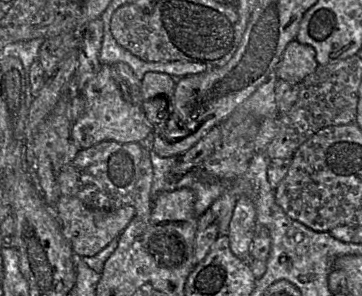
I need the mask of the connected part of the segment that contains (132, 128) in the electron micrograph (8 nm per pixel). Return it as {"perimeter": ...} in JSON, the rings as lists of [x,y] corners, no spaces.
{"perimeter":[[[102,64],[101,71],[90,79],[78,94],[83,99],[84,109],[72,124],[71,139],[80,149],[103,141],[143,143],[146,147],[151,146],[153,125],[140,105],[133,101],[126,82],[111,66]]]}

